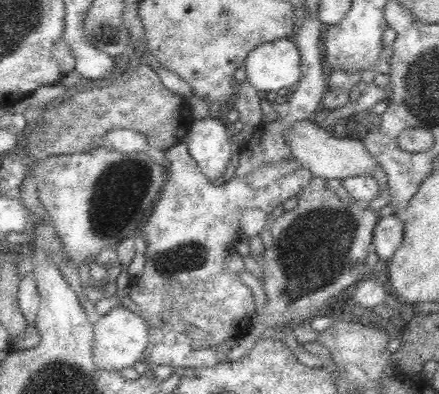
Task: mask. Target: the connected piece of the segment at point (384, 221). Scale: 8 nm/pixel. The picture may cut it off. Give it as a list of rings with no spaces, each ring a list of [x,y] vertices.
[[[385,215],[380,217],[373,231],[373,242],[375,250],[379,255],[381,267],[386,264],[393,256],[393,253],[399,249],[402,243],[405,222],[397,216]]]

